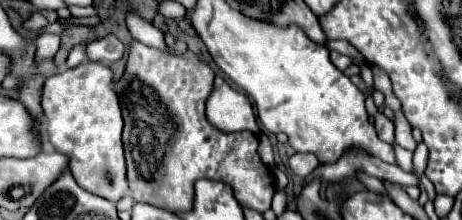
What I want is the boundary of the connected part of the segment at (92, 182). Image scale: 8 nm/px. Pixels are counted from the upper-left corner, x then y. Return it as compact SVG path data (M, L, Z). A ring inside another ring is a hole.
M89 61L75 69L47 77L47 81L43 85L43 113L47 119L49 143L59 153L69 157L71 173L73 173L75 181L93 195L105 197L109 201L119 201L123 195L129 193L129 185L127 185L127 167L125 167L123 143L121 143L123 119L121 119L119 99L111 85L111 77L113 77L111 69L105 67L103 63L95 63L95 61Z

